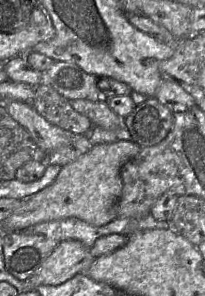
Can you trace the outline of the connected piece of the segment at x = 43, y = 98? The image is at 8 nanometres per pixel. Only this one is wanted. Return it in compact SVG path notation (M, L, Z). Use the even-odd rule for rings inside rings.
M37 86L30 103L48 122L64 130L86 135L92 128L90 119L75 111L70 101L50 86Z

